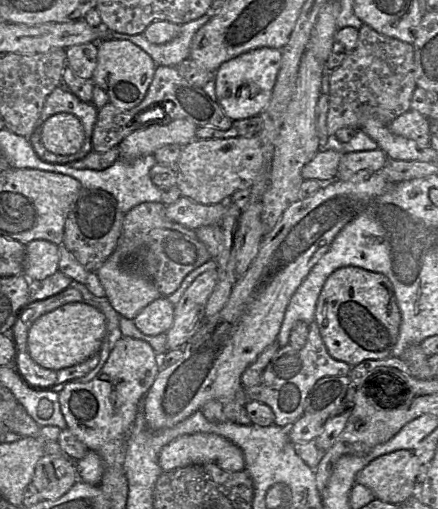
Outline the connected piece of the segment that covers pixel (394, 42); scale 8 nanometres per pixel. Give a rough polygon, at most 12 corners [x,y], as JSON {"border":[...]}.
{"border":[[363,24],[327,73],[329,137],[411,109],[414,48]]}

